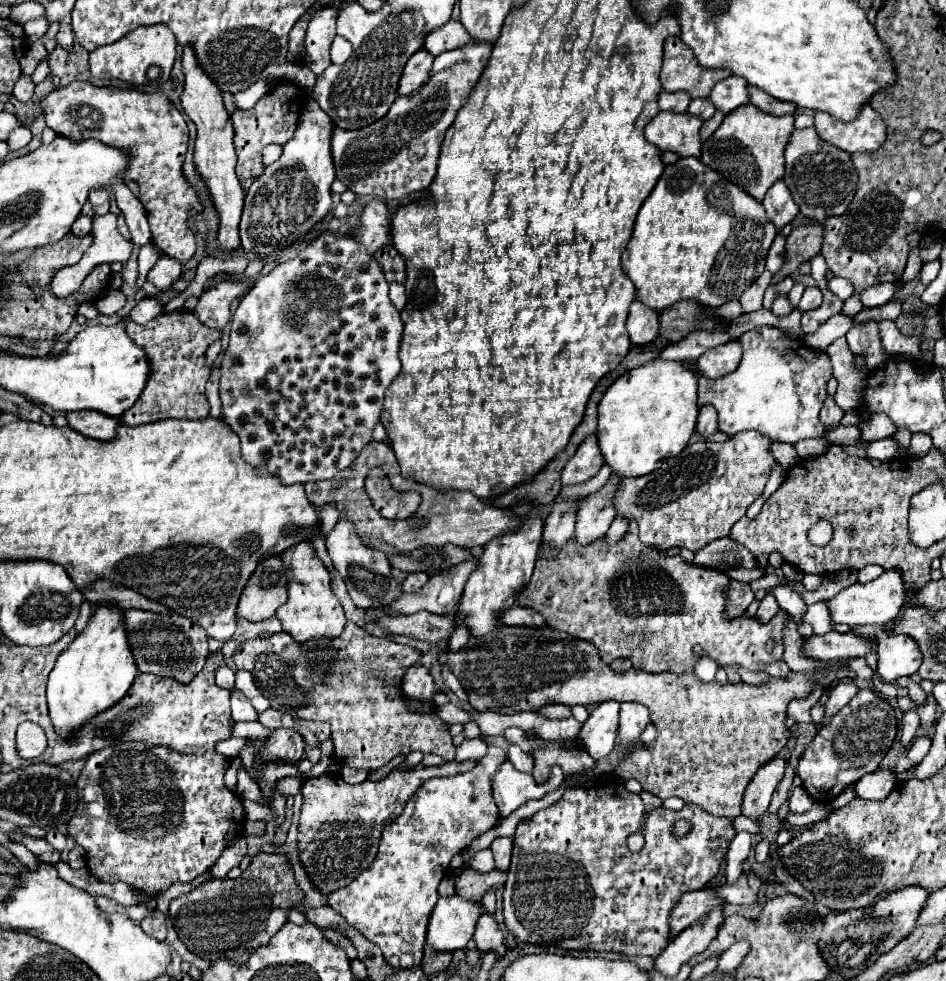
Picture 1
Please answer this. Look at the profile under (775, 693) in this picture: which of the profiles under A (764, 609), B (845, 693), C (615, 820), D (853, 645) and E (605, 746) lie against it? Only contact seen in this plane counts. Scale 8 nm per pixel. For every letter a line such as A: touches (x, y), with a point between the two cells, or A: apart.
A: apart
B: touches (840, 680)
C: touches (709, 813)
D: touches (834, 659)
E: touches (610, 700)

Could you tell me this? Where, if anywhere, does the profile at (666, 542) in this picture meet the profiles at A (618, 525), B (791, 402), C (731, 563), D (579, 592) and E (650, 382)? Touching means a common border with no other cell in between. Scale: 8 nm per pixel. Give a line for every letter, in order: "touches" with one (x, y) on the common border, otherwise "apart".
A: touches (624, 516)
B: touches (755, 431)
C: touches (711, 541)
D: touches (643, 541)
E: touches (658, 464)

